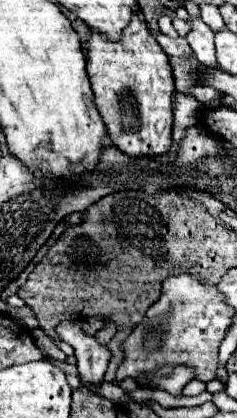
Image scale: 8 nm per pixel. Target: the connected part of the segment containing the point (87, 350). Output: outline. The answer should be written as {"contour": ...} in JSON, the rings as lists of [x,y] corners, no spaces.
{"contour":[[[73,321],[59,323],[55,331],[65,343],[69,343],[75,349],[79,381],[83,385],[101,385],[109,361],[109,351],[103,345],[99,345],[95,337],[81,333],[81,327]]]}

